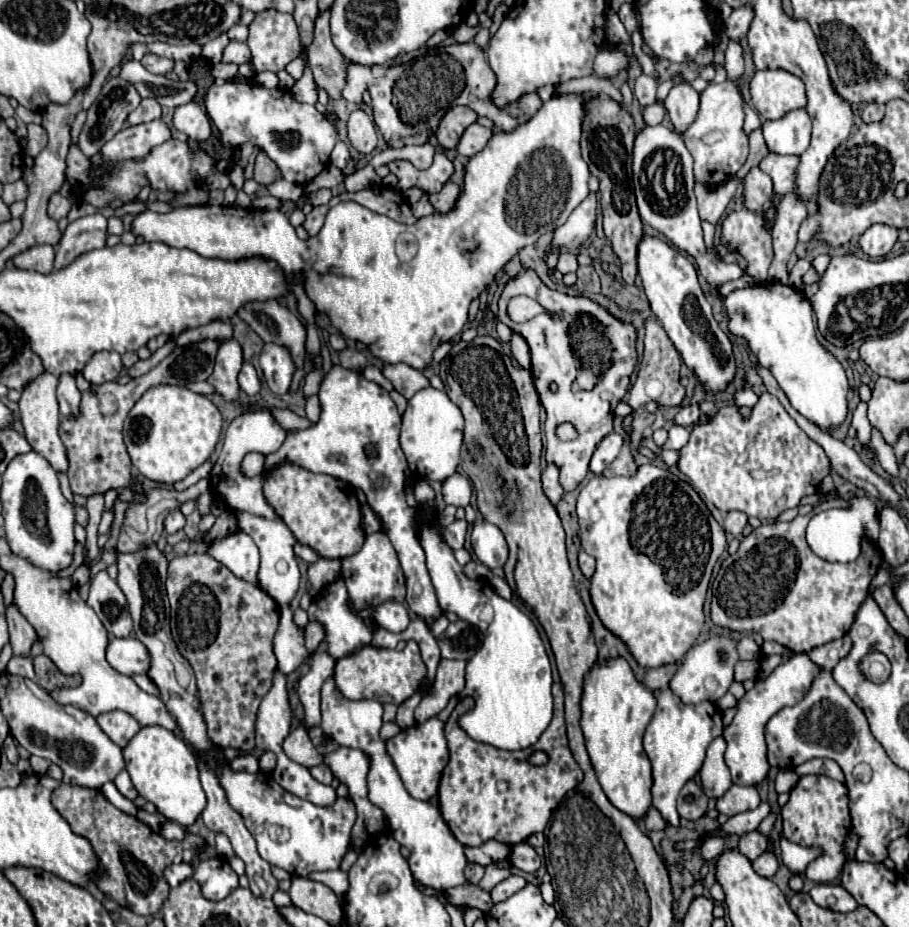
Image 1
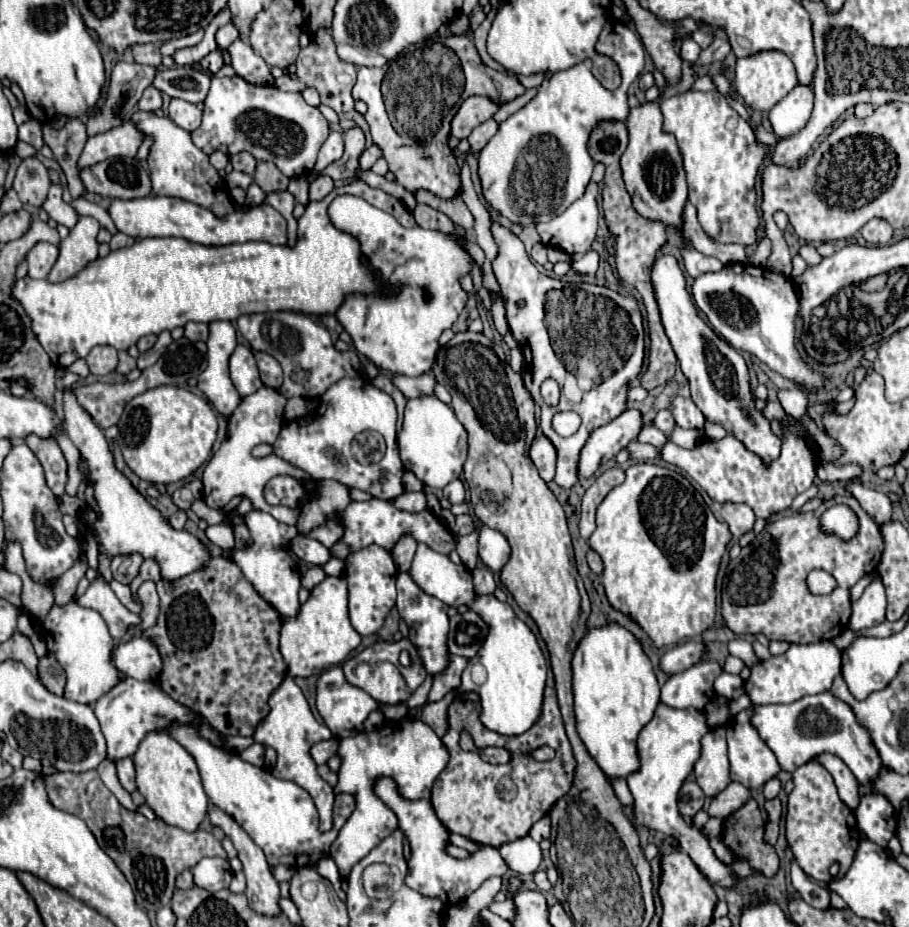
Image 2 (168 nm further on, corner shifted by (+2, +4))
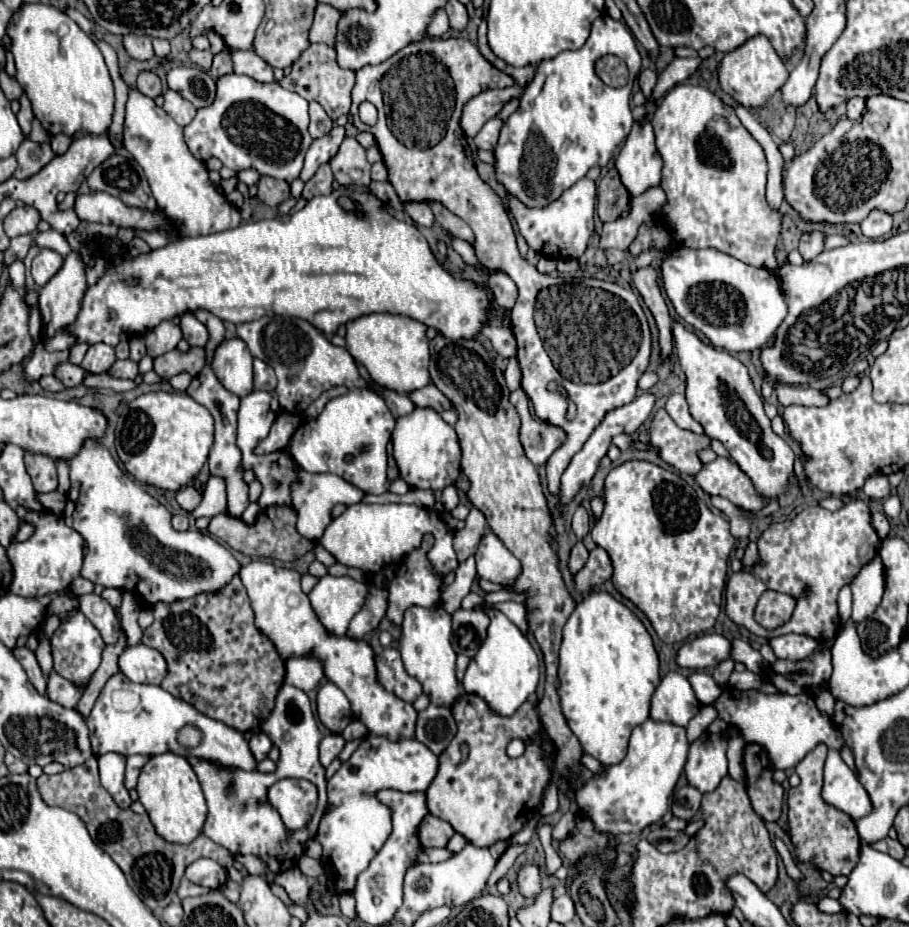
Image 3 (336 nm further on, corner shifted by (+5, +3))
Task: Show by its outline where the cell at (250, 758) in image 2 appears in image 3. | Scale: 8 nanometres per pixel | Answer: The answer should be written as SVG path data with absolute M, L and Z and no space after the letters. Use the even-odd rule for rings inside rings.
M264 732L252 734L252 738L250 738L250 750L252 750L252 754L254 754L254 758L256 758L258 762L268 756L270 748L272 748L272 740L270 740Z

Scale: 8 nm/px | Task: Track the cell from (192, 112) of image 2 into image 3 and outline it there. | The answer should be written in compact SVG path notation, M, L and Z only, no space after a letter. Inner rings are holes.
M168 90L164 94L164 110L180 126L190 124L192 118L194 118L194 114L196 114L196 108L188 100L184 100L178 92L174 92L174 90Z

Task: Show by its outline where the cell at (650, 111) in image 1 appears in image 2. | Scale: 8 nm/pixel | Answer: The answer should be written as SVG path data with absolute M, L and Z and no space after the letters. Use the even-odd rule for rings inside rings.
M689 89L677 97L663 99L659 107L663 113L663 129L677 137L677 143L683 155L683 165L687 171L689 201L697 205L697 215L705 233L709 233L713 239L721 243L753 245L757 241L755 229L759 219L759 213L755 207L755 177L757 177L759 165L763 163L763 157L769 153L769 147L757 145L751 125L739 117L739 113L729 105L729 101L719 91Z

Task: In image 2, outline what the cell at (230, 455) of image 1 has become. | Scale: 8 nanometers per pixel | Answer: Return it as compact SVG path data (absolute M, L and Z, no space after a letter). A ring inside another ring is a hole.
M261 387L257 393L247 395L239 407L233 411L233 415L229 417L229 425L227 425L227 437L223 439L221 447L217 453L213 453L213 457L209 459L205 473L203 473L203 501L211 507L211 509L223 509L233 497L243 497L249 499L253 509L257 511L265 511L269 515L273 515L277 521L285 523L285 525L295 525L297 517L301 513L301 509L289 509L289 507L273 507L263 499L263 487L269 479L277 477L277 475L293 475L297 479L307 479L311 481L311 477L289 465L287 461L281 461L277 455L269 455L263 459L255 459L251 455L251 449L259 443L273 443L281 431L281 423L283 423L283 411L285 411L285 403L287 399L269 387Z

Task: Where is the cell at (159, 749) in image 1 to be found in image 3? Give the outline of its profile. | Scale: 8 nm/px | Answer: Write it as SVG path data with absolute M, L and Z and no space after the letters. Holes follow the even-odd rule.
M170 752L152 756L150 762L142 768L136 790L140 794L140 802L146 808L156 832L164 840L176 842L176 844L190 844L202 832L206 812L208 812L206 800L204 800L200 782L184 756L176 756Z

